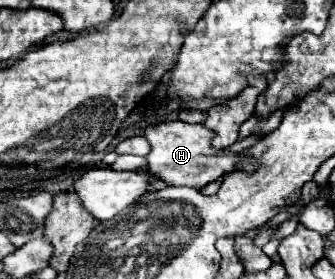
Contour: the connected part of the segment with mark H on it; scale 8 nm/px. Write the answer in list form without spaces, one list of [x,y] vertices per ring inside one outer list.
[[[168,120],[144,130],[144,138],[150,142],[150,154],[146,156],[144,170],[154,174],[168,186],[190,186],[202,190],[206,184],[216,182],[224,174],[236,170],[236,166],[244,166],[246,158],[240,154],[232,154],[228,150],[214,150],[210,146],[210,130],[202,124],[186,124],[180,120]]]

